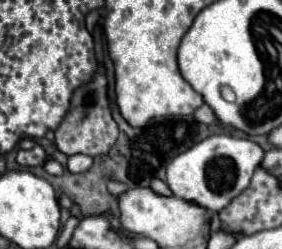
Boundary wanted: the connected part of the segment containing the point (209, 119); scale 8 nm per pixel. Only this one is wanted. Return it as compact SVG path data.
M204 103L202 107L198 107L196 111L194 111L194 119L198 121L198 123L204 123L204 125L212 125L214 121L216 121L216 115L212 113L212 109Z

